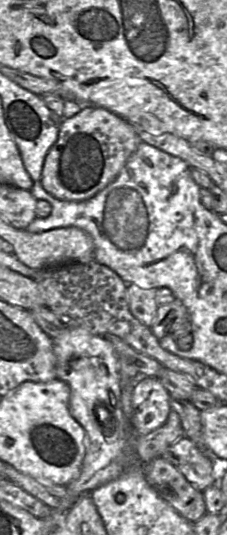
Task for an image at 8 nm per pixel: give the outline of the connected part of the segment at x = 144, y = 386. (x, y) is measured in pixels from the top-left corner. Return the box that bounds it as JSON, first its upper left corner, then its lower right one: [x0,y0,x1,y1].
[130,377,171,436]

